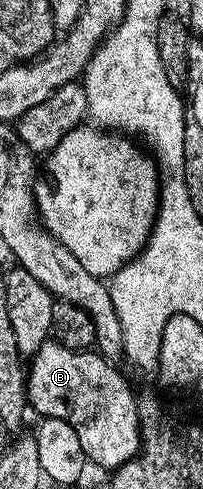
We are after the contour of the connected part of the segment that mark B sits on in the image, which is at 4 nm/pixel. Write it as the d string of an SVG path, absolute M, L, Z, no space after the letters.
M47 341L41 343L34 352L25 372L26 397L31 408L39 411L39 416L48 419L66 419L76 429L80 446L84 448L87 460L98 467L113 469L127 463L138 454L142 446L142 430L138 424L138 400L135 392L130 392L130 383L114 368L115 364L97 350L73 351L64 345Z

